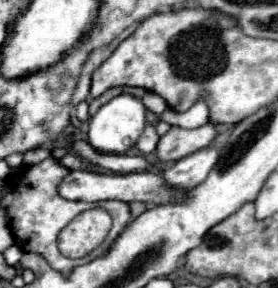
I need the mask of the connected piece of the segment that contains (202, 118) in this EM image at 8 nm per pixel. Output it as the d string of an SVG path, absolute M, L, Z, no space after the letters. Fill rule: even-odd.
M200 96L196 100L196 104L184 112L184 114L178 114L178 112L172 112L172 110L166 110L160 120L172 124L172 126L180 126L180 128L200 128L208 122L208 104L204 100L204 96Z

